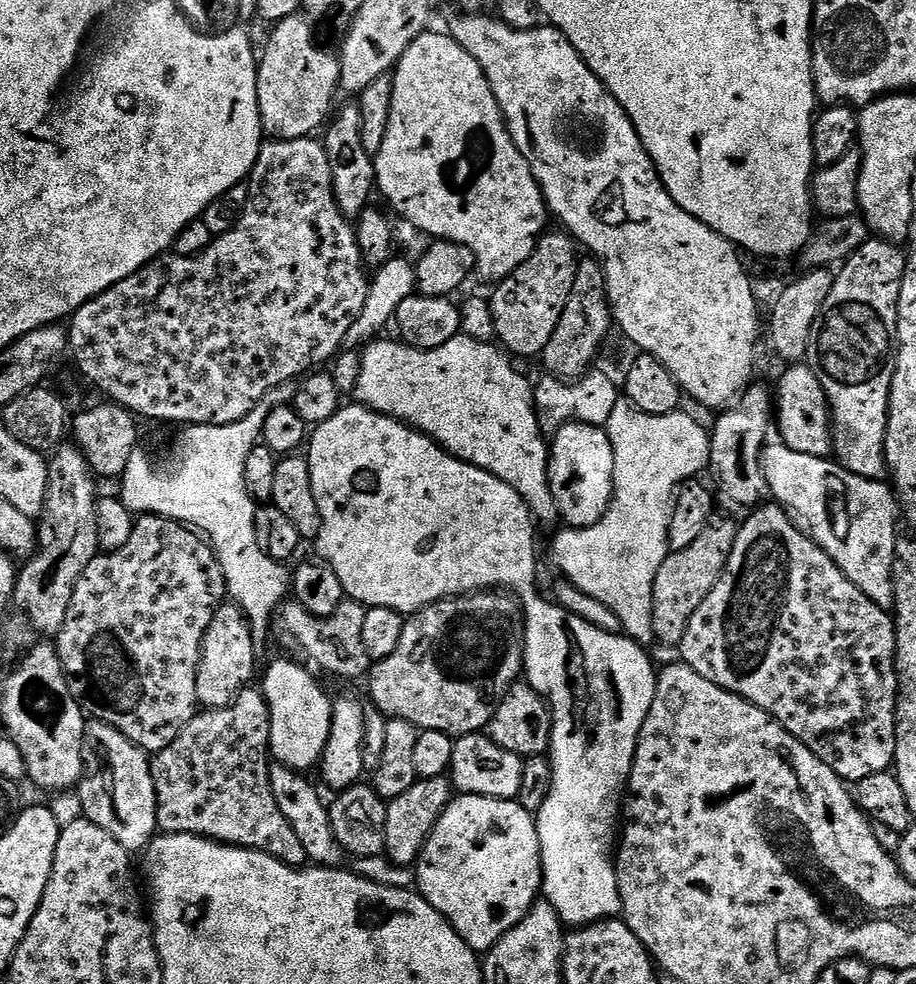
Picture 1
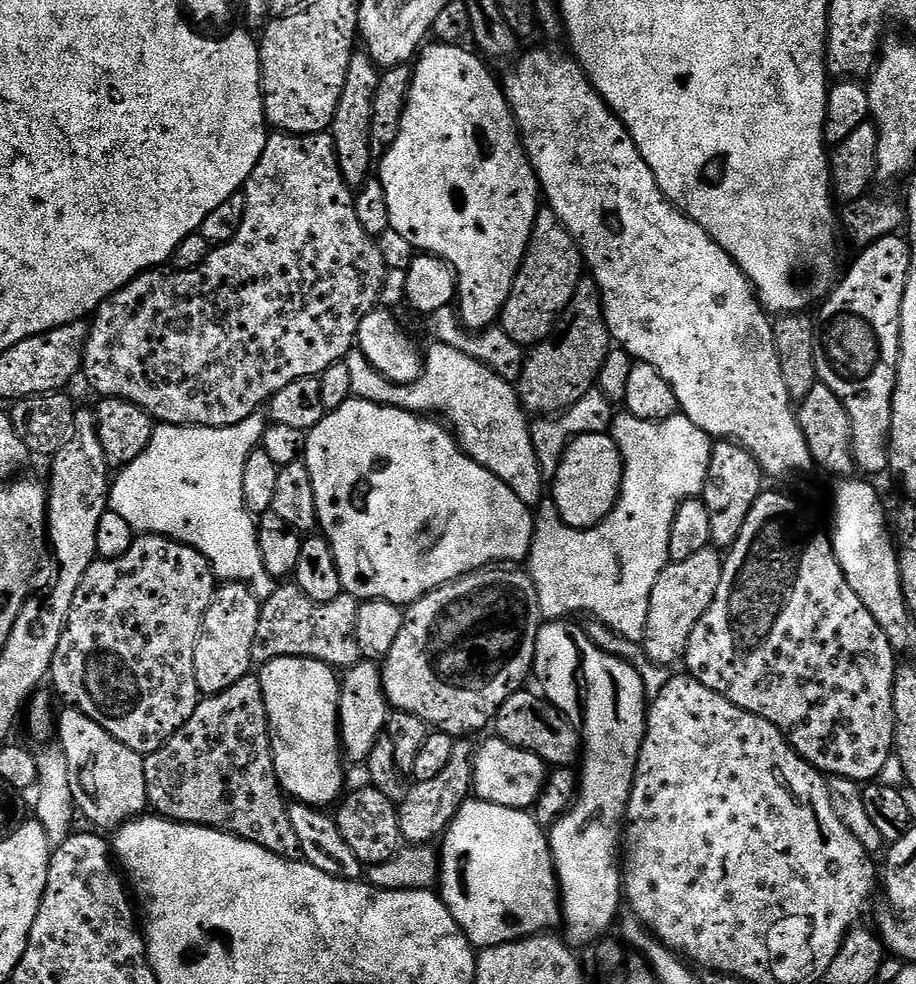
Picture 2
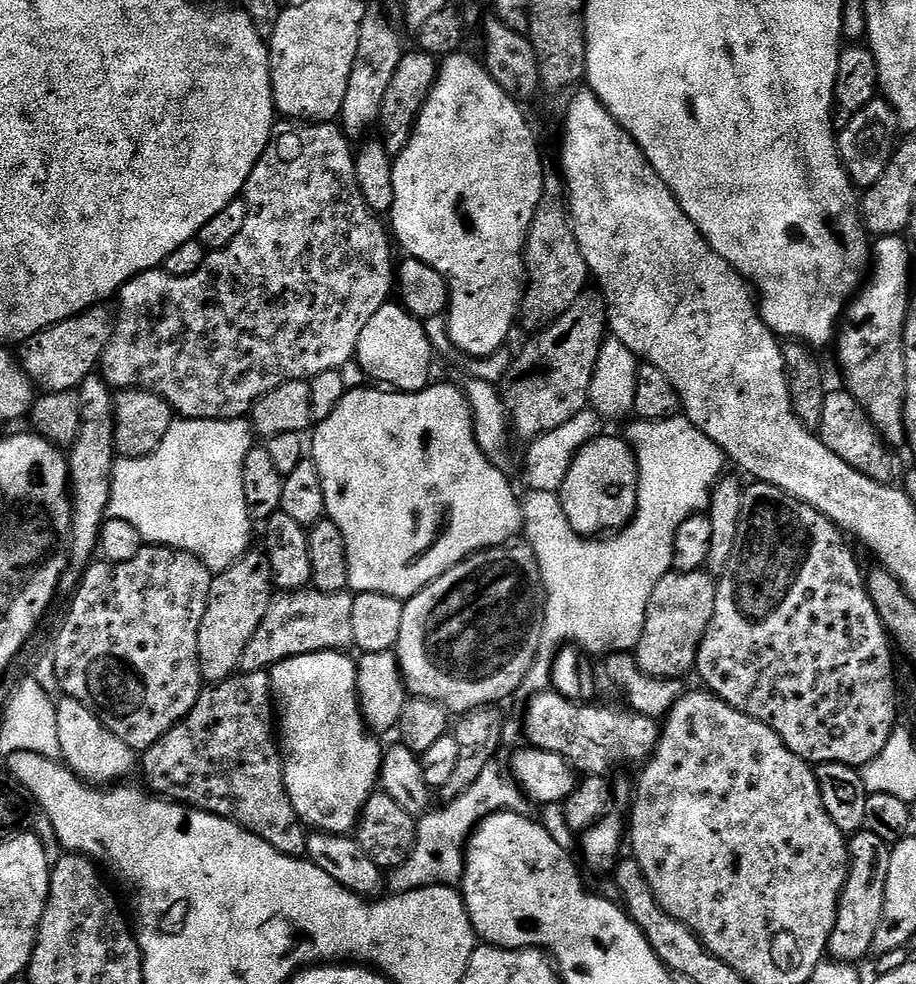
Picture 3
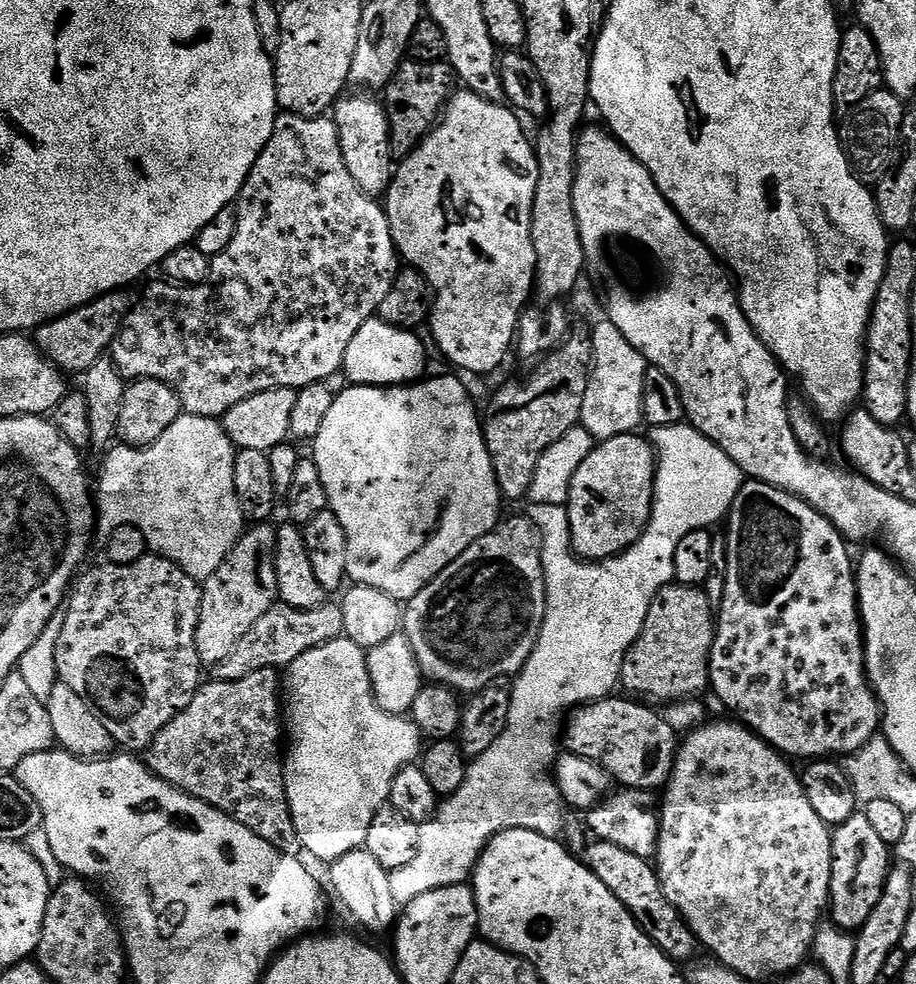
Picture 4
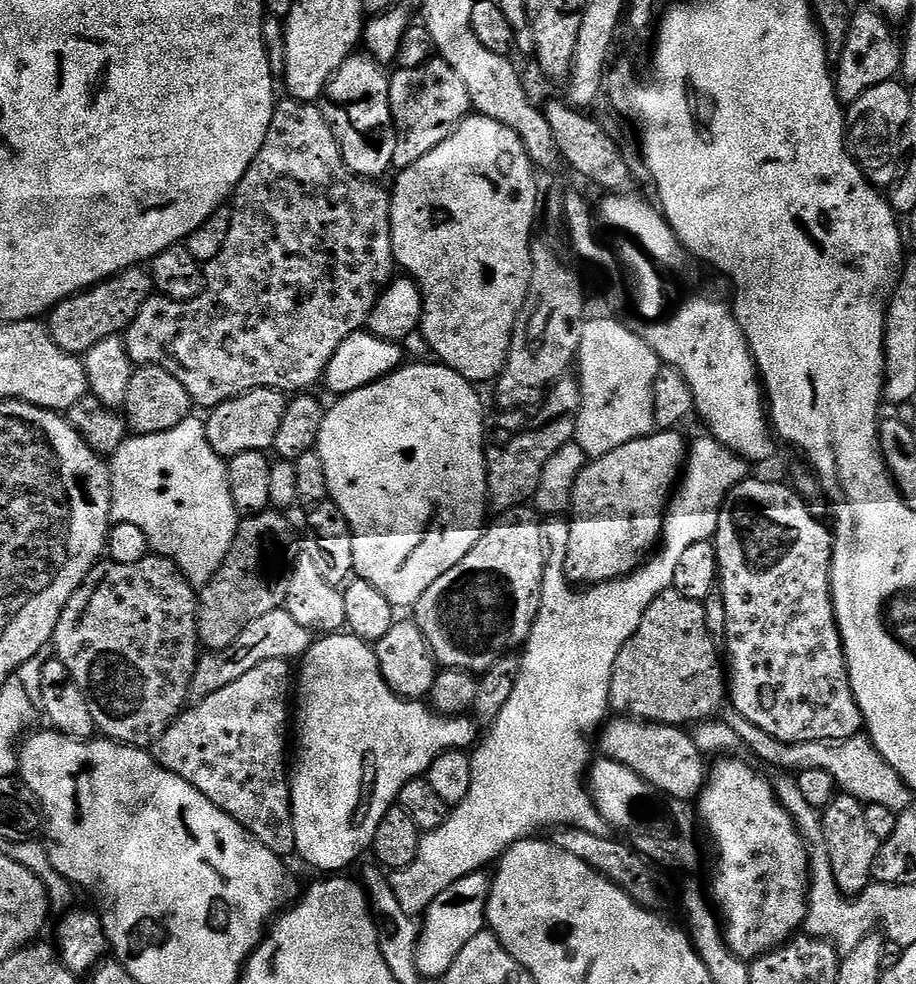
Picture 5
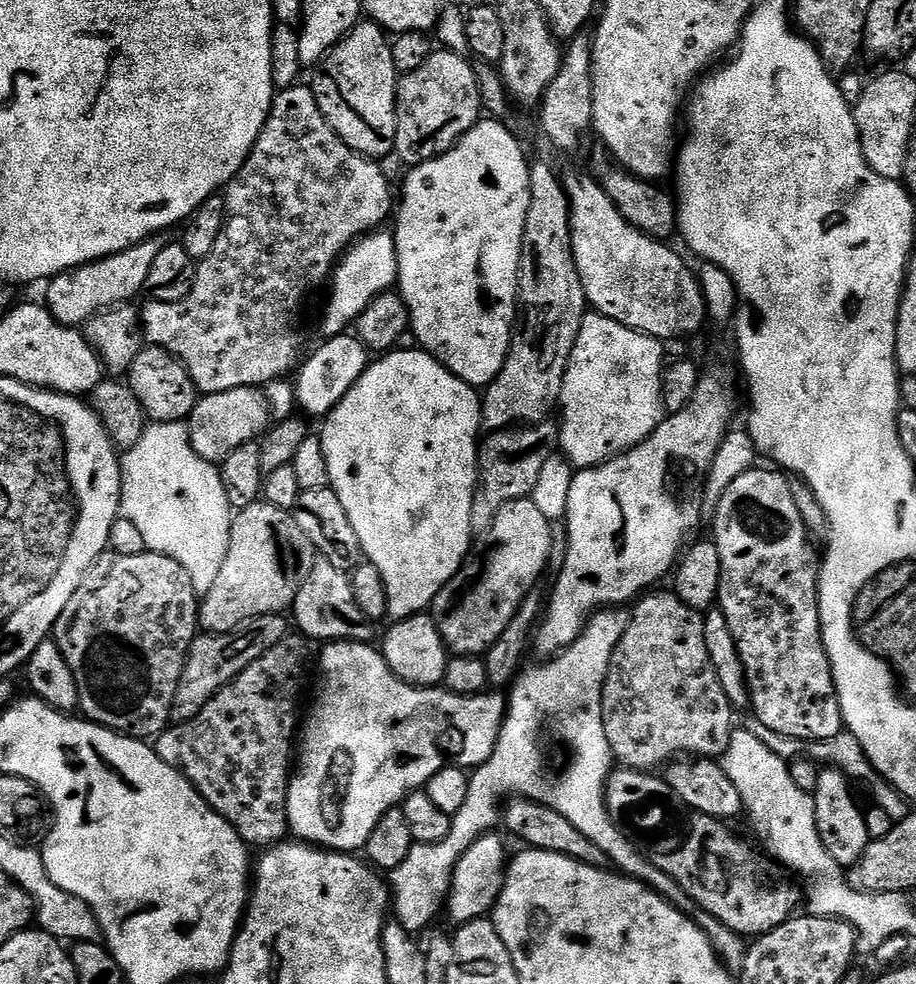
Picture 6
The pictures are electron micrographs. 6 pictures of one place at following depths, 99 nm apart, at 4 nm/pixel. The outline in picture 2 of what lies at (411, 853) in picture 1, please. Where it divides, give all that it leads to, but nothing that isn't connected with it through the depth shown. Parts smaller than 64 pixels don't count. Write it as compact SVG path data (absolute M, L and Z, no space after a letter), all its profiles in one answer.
M468 738L457 739L454 754L450 754L450 766L446 766L446 770L442 770L438 778L430 778L430 782L413 783L404 799L399 801L400 829L409 845L428 846L439 841L452 825L452 819L458 814L460 807L473 795L476 754L472 742Z

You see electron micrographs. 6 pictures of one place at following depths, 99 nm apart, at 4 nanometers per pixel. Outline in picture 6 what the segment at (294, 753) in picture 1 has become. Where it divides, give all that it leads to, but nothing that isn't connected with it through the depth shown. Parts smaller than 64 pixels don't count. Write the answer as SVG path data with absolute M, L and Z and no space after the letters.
M328 642L323 645L320 652L320 681L316 684L316 697L312 700L312 709L308 717L303 717L302 731L298 736L298 748L304 751L304 757L299 757L292 773L292 779L288 782L288 826L291 835L297 841L307 842L317 848L356 854L367 845L370 834L374 834L374 826L390 809L403 805L405 798L412 792L419 792L438 774L443 768L462 768L475 770L486 763L490 754L494 754L494 746L500 737L500 728L504 725L506 715L506 700L499 691L488 690L479 696L459 696L445 690L443 687L416 688L412 684L405 684L399 680L390 670L388 663L384 661L383 651L376 652L366 642Z

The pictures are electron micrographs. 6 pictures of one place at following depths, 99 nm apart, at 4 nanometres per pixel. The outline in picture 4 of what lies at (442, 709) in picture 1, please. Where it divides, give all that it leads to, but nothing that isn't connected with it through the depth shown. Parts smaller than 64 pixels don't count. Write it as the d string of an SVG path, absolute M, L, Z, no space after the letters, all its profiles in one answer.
M520 514L520 516L512 516L507 520L508 517L503 522L497 524L496 529L492 532L486 533L477 542L472 543L442 574L431 580L414 599L407 601L402 612L402 631L415 650L415 657L418 658L420 672L423 673L427 681L446 685L460 694L480 692L499 680L517 675L522 666L529 660L530 654L533 653L534 646L537 644L538 634L541 632L542 622L545 620L546 598L548 595L545 590L545 572L542 566L539 535L527 515Z

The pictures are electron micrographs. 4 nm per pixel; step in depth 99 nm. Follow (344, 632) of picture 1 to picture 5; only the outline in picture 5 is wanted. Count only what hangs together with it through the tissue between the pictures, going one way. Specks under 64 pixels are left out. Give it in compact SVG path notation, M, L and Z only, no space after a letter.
M287 608L270 610L266 614L262 614L262 618L254 618L254 622L250 622L250 626L246 626L246 630L242 630L242 634L238 634L238 638L234 638L234 642L230 642L230 646L217 652L205 651L197 659L191 695L196 700L205 700L207 696L214 694L214 690L222 690L226 686L230 686L230 682L238 682L238 678L242 678L242 674L254 670L254 666L259 666L261 662L299 661L310 650L312 643L314 643L314 634L310 630L306 630L306 626L297 622L289 614Z

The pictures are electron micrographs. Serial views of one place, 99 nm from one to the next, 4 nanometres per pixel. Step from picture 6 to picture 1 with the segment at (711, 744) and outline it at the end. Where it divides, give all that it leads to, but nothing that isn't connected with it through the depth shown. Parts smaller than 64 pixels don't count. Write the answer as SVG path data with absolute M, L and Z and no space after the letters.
M728 518L713 519L709 528L704 531L702 538L690 542L686 550L669 551L662 562L662 570L658 570L658 578L654 578L654 626L653 637L664 644L678 646L686 634L686 626L690 626L690 618L694 618L694 610L706 602L710 590L723 574L726 562L733 552L737 540L739 525L737 521Z

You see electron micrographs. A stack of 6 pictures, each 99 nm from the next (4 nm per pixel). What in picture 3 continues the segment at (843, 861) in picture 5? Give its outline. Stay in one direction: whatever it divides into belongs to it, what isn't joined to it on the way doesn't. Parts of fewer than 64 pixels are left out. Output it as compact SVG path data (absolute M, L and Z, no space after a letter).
M861 830L848 840L848 877L840 891L840 909L834 930L828 939L827 955L856 964L872 952L874 930L882 918L882 902L886 902L886 874L890 870L890 848L878 834Z

